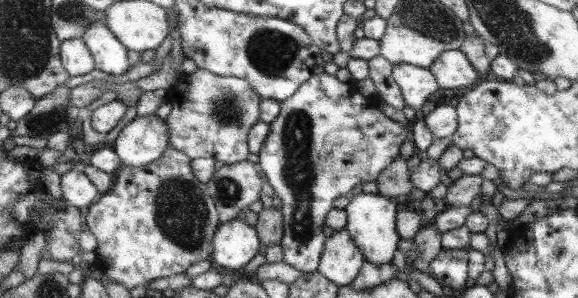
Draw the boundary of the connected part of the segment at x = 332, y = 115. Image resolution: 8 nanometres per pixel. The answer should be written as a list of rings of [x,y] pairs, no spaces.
[[[327,73],[308,78],[286,101],[280,103],[279,113],[270,122],[268,134],[257,154],[260,172],[280,200],[280,212],[283,214],[283,238],[279,242],[282,261],[300,273],[313,273],[318,269],[327,241],[321,227],[326,224],[334,198],[350,196],[350,190],[356,184],[376,181],[382,170],[398,157],[398,146],[406,138],[406,128],[402,130],[376,108],[364,106],[364,98],[360,98],[358,110],[354,110],[354,102],[348,100],[350,90],[350,84],[342,84]]]

